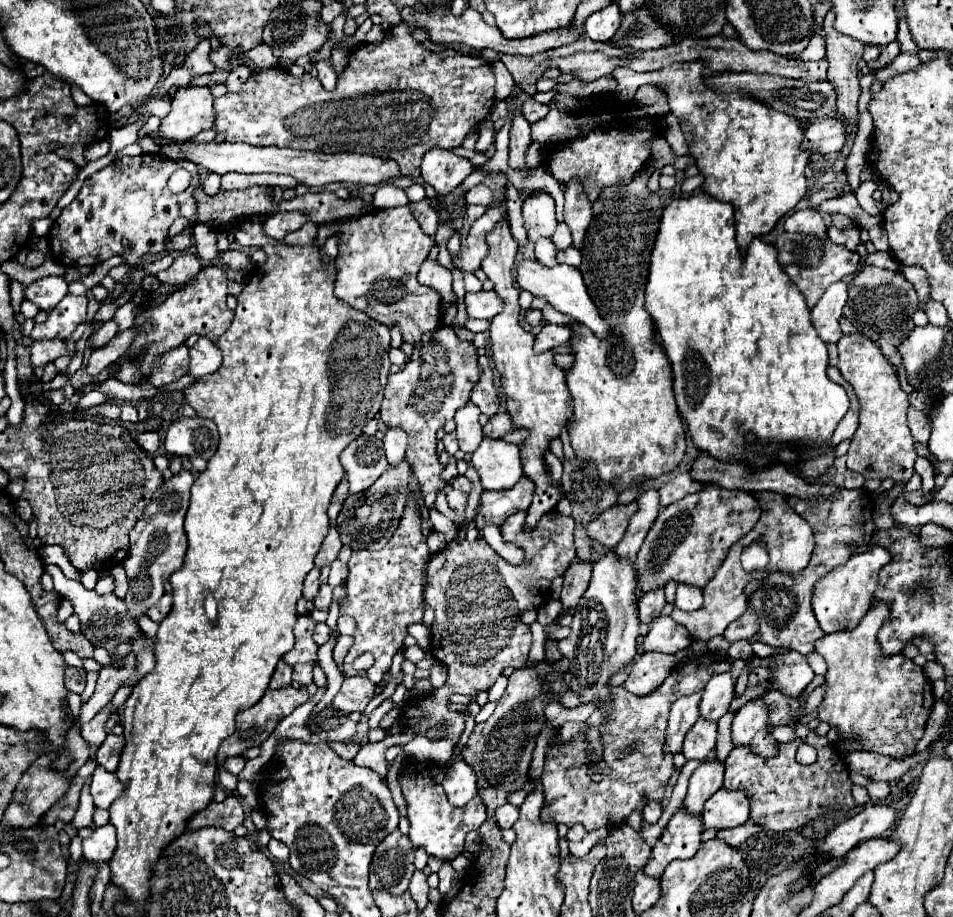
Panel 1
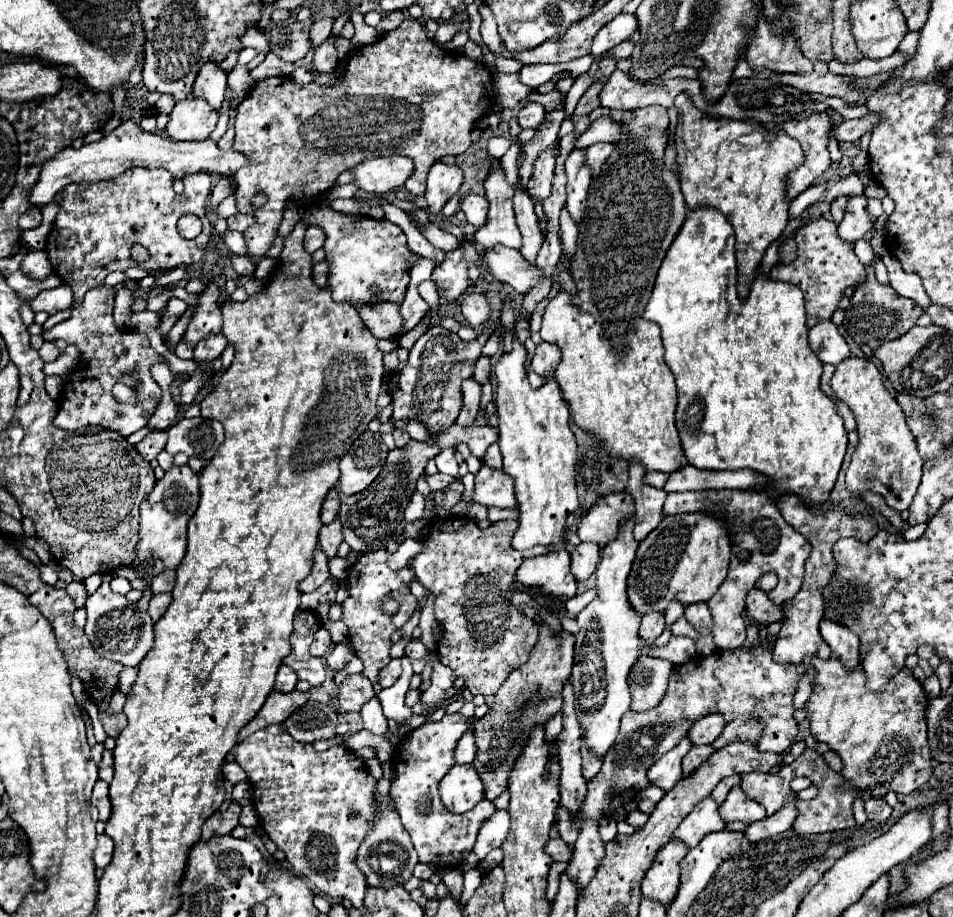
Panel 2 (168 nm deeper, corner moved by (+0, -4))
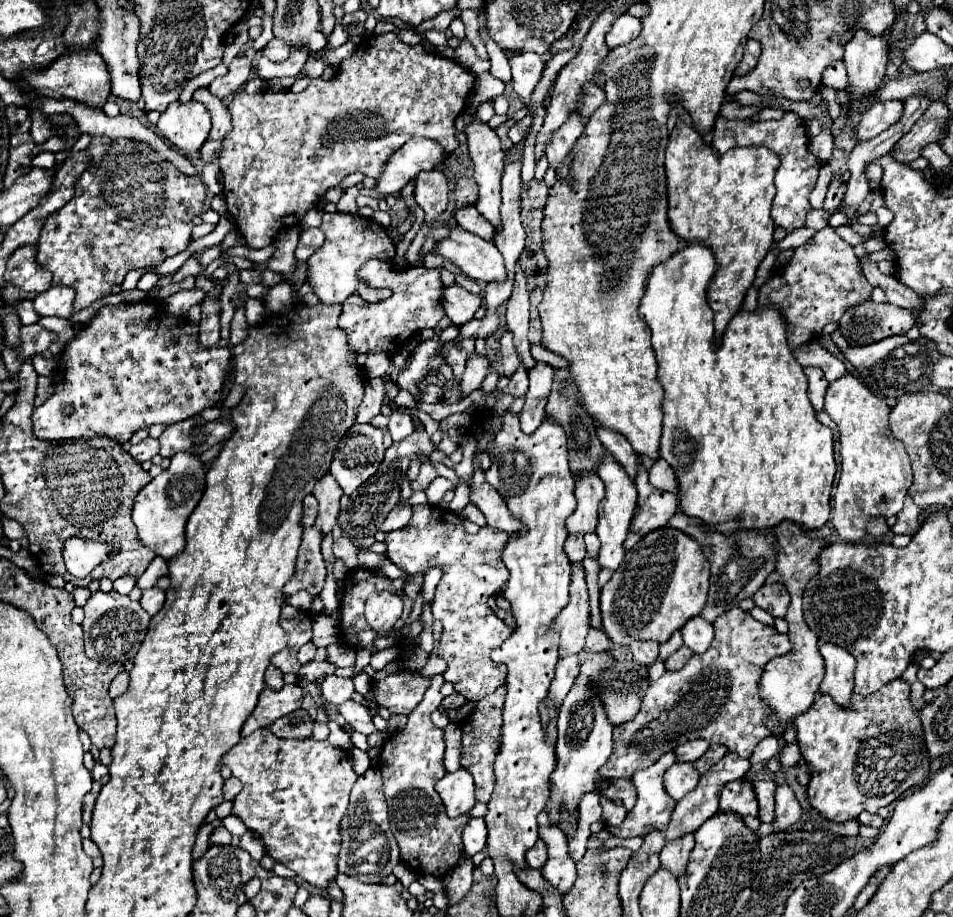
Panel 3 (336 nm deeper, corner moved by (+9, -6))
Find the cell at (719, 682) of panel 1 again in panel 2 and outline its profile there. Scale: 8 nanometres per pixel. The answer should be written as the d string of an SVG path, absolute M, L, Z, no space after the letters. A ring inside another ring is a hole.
M709 714L695 720L693 728L689 730L689 738L693 744L711 744L725 728L725 718L721 714Z

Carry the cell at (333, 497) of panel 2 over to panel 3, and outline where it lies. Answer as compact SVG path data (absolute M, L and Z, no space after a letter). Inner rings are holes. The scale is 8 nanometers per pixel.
M308 494L304 498L304 512L302 512L302 526L314 526L316 520L316 498L312 498L312 494Z

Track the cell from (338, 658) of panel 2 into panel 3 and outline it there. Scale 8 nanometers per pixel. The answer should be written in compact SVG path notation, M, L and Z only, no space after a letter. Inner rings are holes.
M312 660L308 664L302 664L302 668L298 672L298 682L316 682L328 674L334 674L334 670L336 670L336 666L326 660L322 660L322 662Z

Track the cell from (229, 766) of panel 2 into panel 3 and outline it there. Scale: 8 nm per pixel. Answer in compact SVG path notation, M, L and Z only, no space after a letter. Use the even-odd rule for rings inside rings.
M232 776L232 778L226 780L226 784L224 784L224 798L226 798L226 800L234 800L234 798L240 794L240 790L242 790L242 782Z

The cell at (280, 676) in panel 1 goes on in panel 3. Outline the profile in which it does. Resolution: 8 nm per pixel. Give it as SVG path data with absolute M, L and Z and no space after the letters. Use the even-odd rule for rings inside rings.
M268 666L268 670L266 670L266 684L268 684L268 688L272 688L272 690L280 690L282 686L284 686L284 682L282 682L282 672L276 668L276 666Z

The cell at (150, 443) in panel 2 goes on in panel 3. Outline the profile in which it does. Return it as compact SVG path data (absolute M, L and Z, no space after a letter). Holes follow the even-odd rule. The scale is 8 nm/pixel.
M146 438L146 440L142 440L140 444L136 444L136 446L130 448L130 454L132 454L132 458L134 458L138 464L142 464L142 462L146 462L146 460L152 460L158 452L160 452L160 442L154 440L154 438Z

